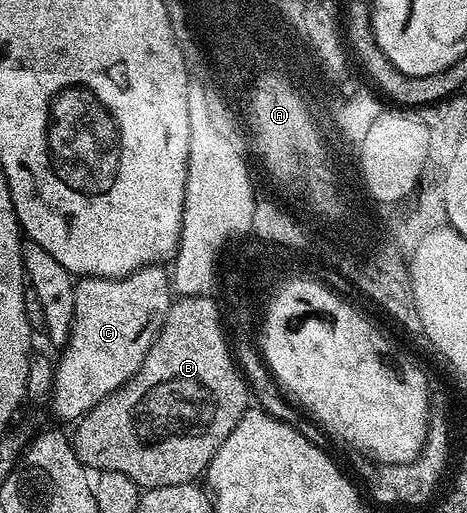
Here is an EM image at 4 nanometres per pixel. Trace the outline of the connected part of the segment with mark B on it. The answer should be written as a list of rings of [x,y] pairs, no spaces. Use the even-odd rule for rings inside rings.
[[[214,295],[178,297],[137,374],[74,425],[75,456],[84,466],[99,472],[129,474],[140,490],[190,484],[206,473],[225,438],[233,434],[233,426],[249,411],[247,378],[233,355],[228,333],[223,333],[225,316],[220,301],[218,304],[215,299]]]

